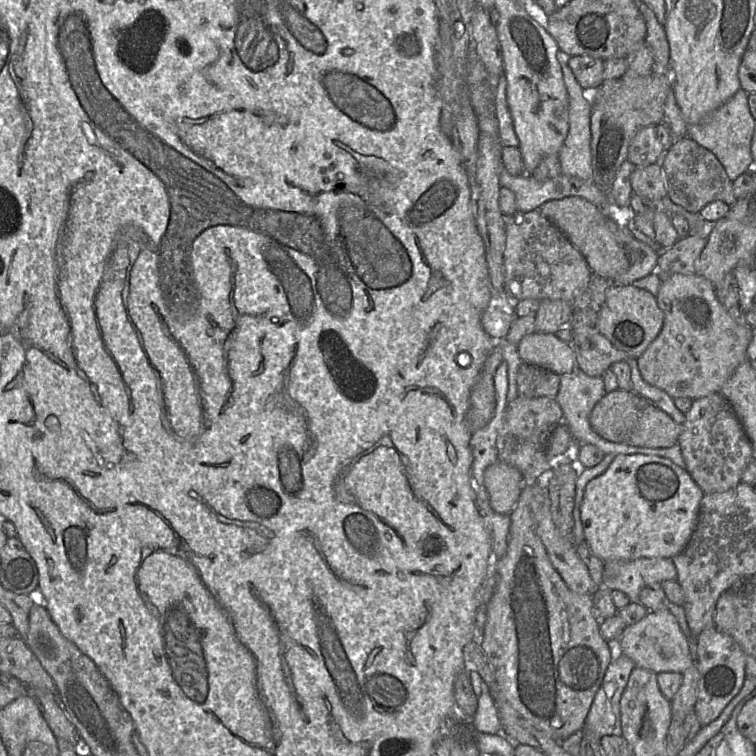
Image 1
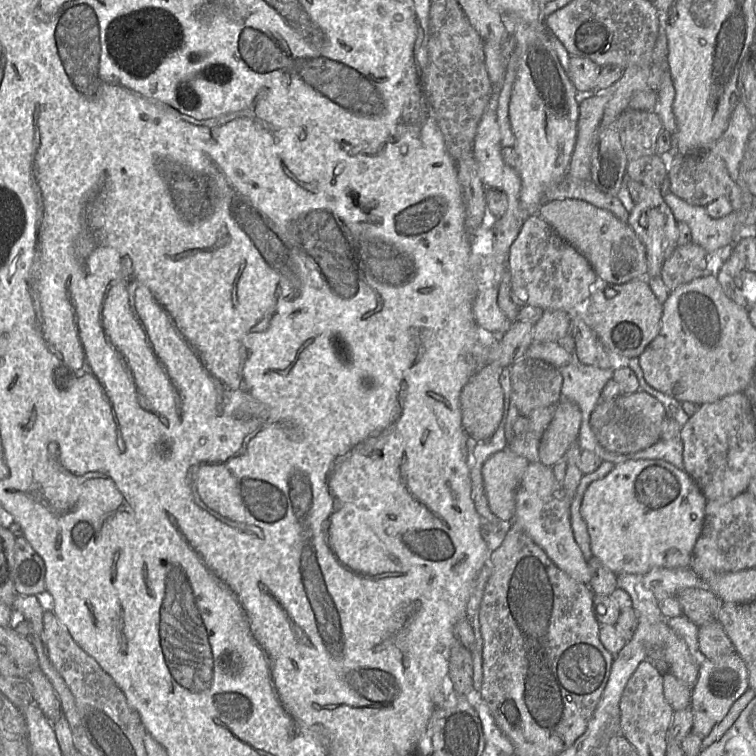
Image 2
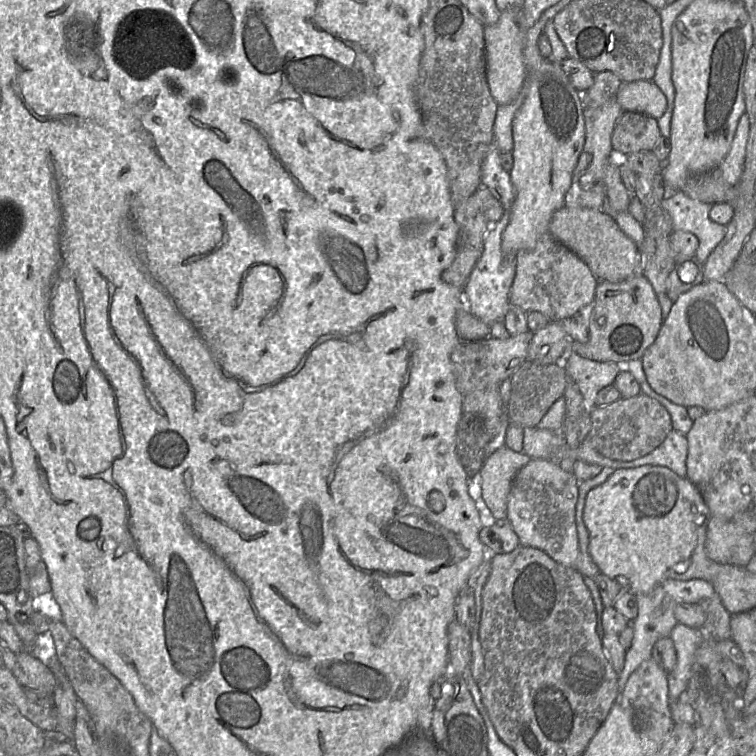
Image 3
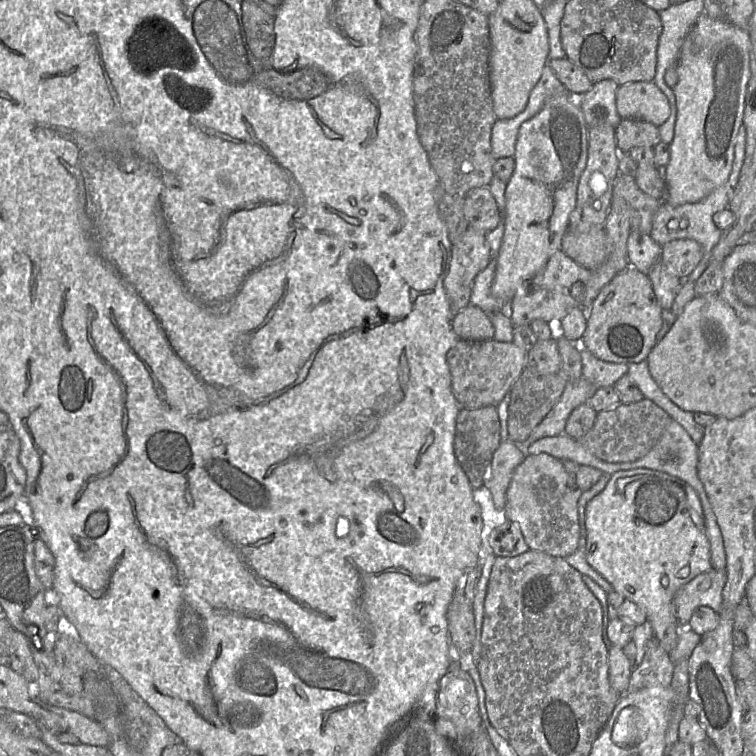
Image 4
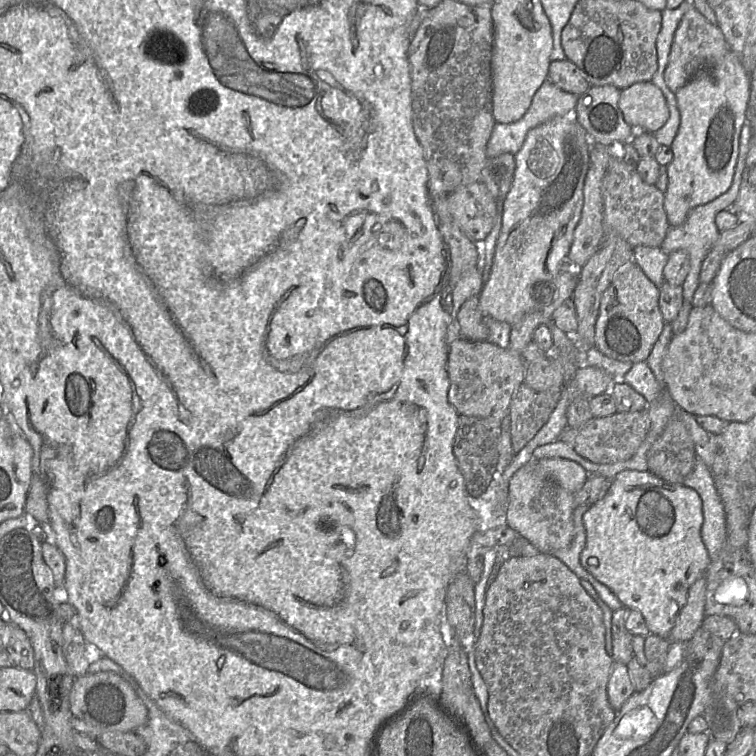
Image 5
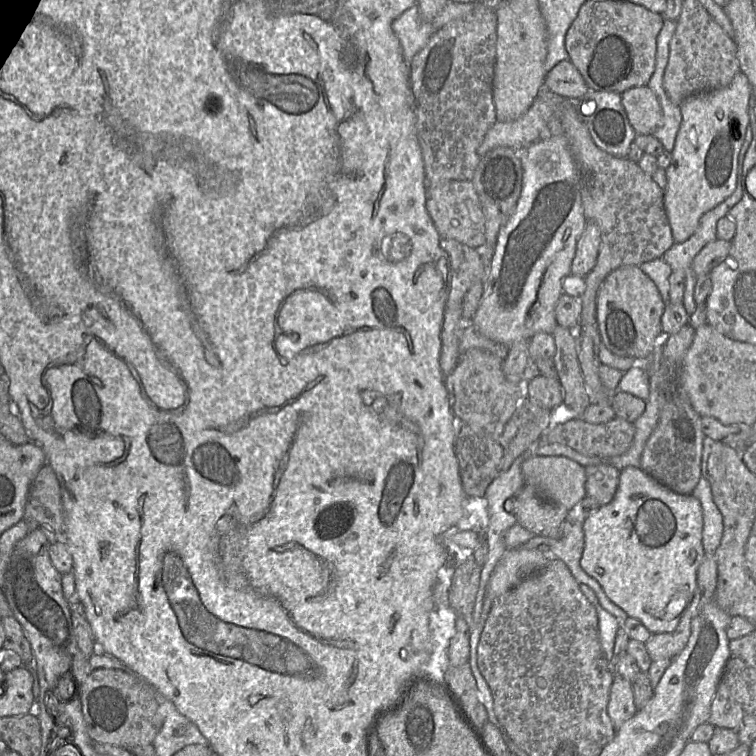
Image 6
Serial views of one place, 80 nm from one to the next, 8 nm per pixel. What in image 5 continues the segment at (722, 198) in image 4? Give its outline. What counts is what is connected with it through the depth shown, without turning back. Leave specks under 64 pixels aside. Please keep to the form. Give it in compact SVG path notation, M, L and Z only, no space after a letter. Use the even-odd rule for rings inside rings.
M745 124L741 130L740 142L739 142L739 154L737 164L735 167L735 173L730 188L716 199L693 208L685 220L685 222L676 227L669 227L665 239L661 245L661 249L666 255L672 252L682 250L685 251L690 259L690 270L683 283L683 300L687 303L693 302L694 292L699 285L699 275L701 271L701 263L706 258L707 254L719 239L721 233L719 233L715 225L715 216L723 210L731 210L735 201L738 198L740 186L743 183L742 174L745 169L746 156L750 147L750 139L752 137L752 129L749 124Z

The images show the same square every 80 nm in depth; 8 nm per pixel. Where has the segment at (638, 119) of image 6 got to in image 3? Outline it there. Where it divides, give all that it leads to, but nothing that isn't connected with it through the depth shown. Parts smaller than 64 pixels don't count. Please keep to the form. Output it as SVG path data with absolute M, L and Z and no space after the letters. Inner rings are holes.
M652 80L622 82L616 101L623 111L632 111L660 118L666 111L667 98Z

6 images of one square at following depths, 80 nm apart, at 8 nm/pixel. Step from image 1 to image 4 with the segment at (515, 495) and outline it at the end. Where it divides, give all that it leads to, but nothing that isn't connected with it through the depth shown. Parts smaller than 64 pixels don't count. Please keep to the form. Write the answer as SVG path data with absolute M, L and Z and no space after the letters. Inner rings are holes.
M501 441L495 451L484 486L492 494L497 509L506 506L506 493L515 469L524 461L524 455L512 441Z

